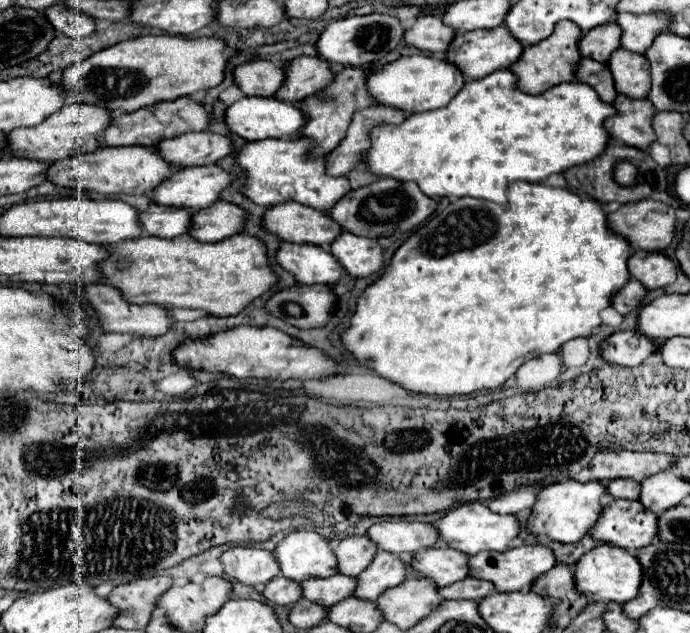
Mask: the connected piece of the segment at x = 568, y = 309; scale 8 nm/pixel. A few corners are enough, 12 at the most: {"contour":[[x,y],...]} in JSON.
{"contour":[[517,182],[399,246],[343,334],[499,388],[629,282],[597,200]]}

